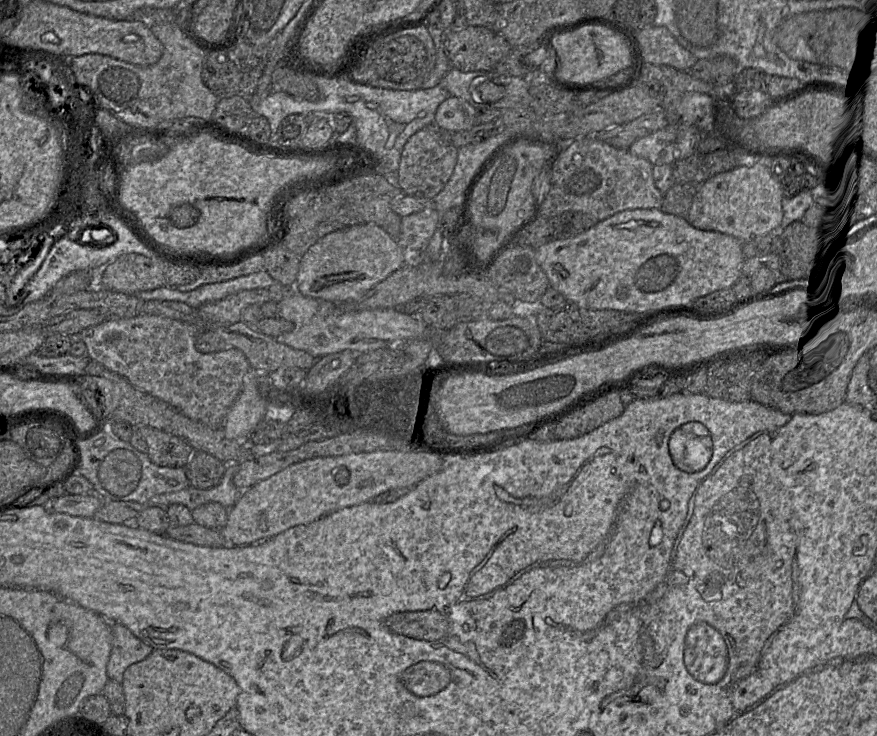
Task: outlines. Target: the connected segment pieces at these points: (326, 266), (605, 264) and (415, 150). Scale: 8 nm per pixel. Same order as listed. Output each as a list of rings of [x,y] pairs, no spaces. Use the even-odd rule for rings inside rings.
[[[373,223],[357,224],[333,231],[300,257],[295,289],[318,300],[343,303],[359,300],[372,287],[408,262],[408,255],[383,228]]]
[[[628,209],[620,211],[604,220],[599,221],[590,229],[570,238],[554,239],[535,249],[535,258],[539,266],[545,272],[550,287],[560,292],[569,304],[579,307],[604,310],[613,309],[623,312],[646,313],[662,308],[676,307],[698,298],[706,296],[714,291],[730,288],[741,276],[744,255],[742,252],[743,242],[739,239],[716,231],[704,231],[690,225],[683,217],[668,214],[661,209]]]
[[[434,122],[413,134],[401,153],[398,186],[405,194],[433,199],[450,179],[458,156],[458,148],[450,143],[450,132]]]

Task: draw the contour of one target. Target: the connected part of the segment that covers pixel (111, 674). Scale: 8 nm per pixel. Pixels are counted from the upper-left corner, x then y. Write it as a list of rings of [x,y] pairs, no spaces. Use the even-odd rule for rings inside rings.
[[[111,623],[111,628],[113,640],[107,674],[109,679],[121,683],[126,668],[144,660],[154,648],[144,643],[121,624]]]

